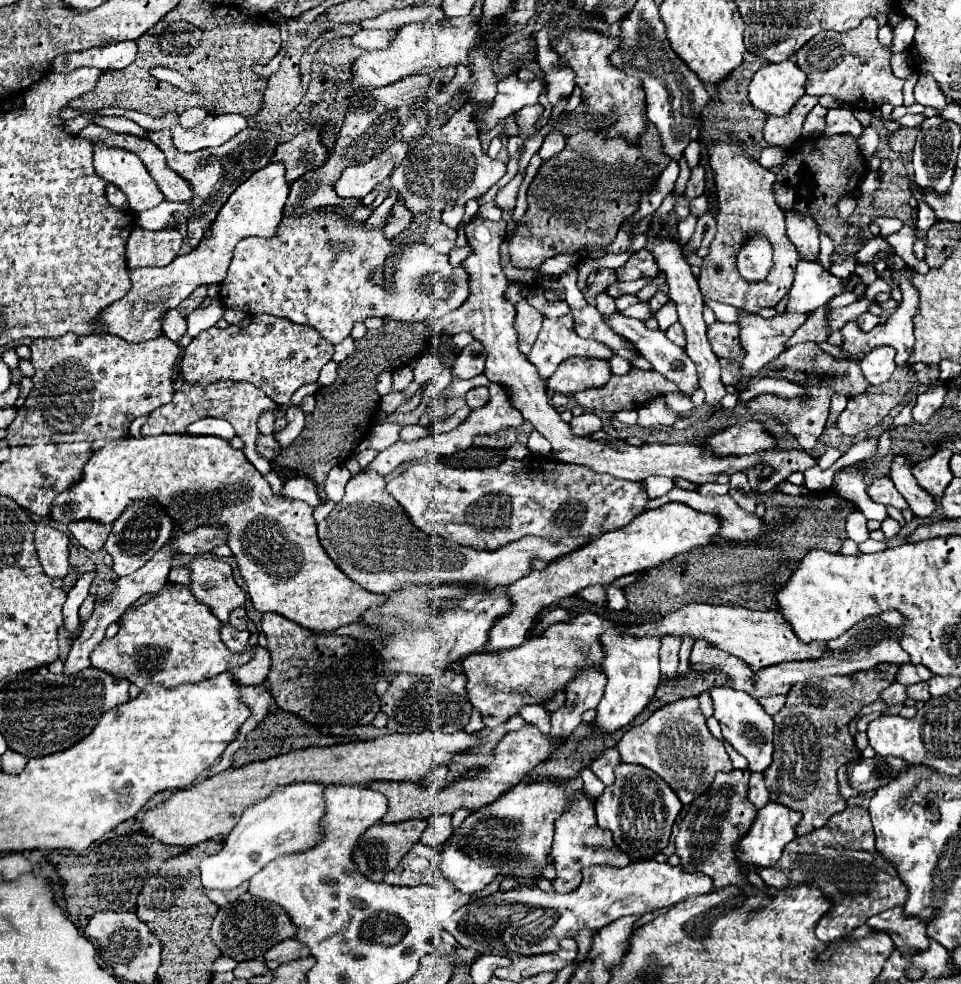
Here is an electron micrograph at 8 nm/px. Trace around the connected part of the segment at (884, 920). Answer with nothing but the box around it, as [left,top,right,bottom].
[866,907,929,955]

